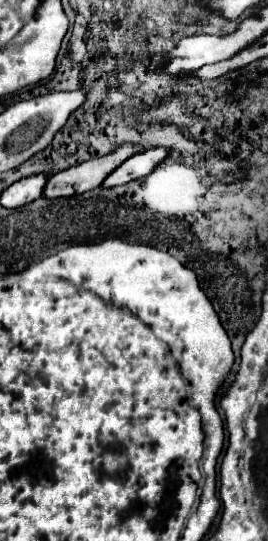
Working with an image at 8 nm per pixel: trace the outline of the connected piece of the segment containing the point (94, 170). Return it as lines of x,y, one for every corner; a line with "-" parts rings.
124,144
116,152
110,152
110,154
102,156
102,158
88,160
88,162
82,162
82,164
76,164
76,166
70,166
70,168
54,174
46,182
46,186
42,190
42,196
50,200
50,198
74,196
74,194
82,194
82,192
88,192
92,188
98,188
102,184
102,180
118,164
122,164
126,158
130,158
136,152
142,152
142,148
140,146

